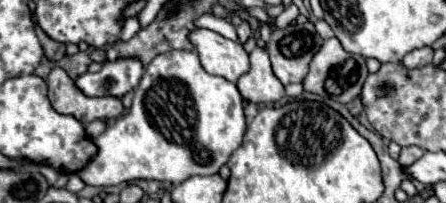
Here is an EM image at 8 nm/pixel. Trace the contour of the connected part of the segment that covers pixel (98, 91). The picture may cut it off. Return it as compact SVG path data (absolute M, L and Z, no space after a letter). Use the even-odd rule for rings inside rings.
M137 59L107 61L99 73L83 73L75 79L75 87L87 97L123 97L139 85L143 65Z

